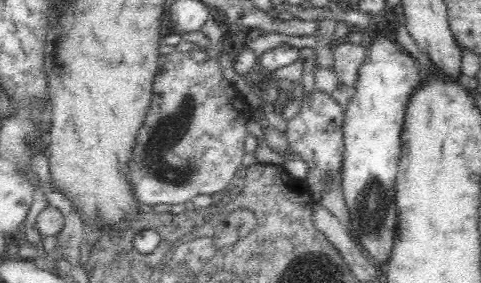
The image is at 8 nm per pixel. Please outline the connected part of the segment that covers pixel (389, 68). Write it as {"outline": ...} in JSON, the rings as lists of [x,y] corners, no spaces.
{"outline":[[[375,30],[376,36],[366,47],[366,58],[358,71],[358,80],[354,85],[355,94],[344,108],[344,149],[340,170],[340,187],[349,211],[349,232],[355,243],[362,247],[365,254],[377,267],[387,264],[393,251],[397,234],[398,212],[396,207],[396,178],[400,159],[400,135],[403,129],[405,105],[414,92],[415,85],[423,79],[415,67],[413,57],[397,52],[395,42]]]}

